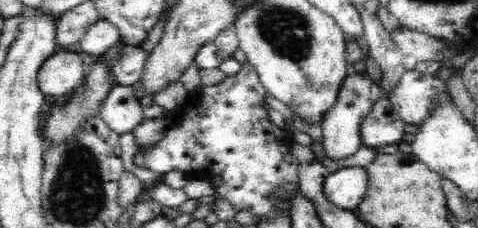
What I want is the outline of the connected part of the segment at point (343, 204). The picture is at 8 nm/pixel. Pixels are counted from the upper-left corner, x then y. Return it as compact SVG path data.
M346 167L326 178L323 191L332 204L351 212L358 209L368 187L368 173L364 167Z

